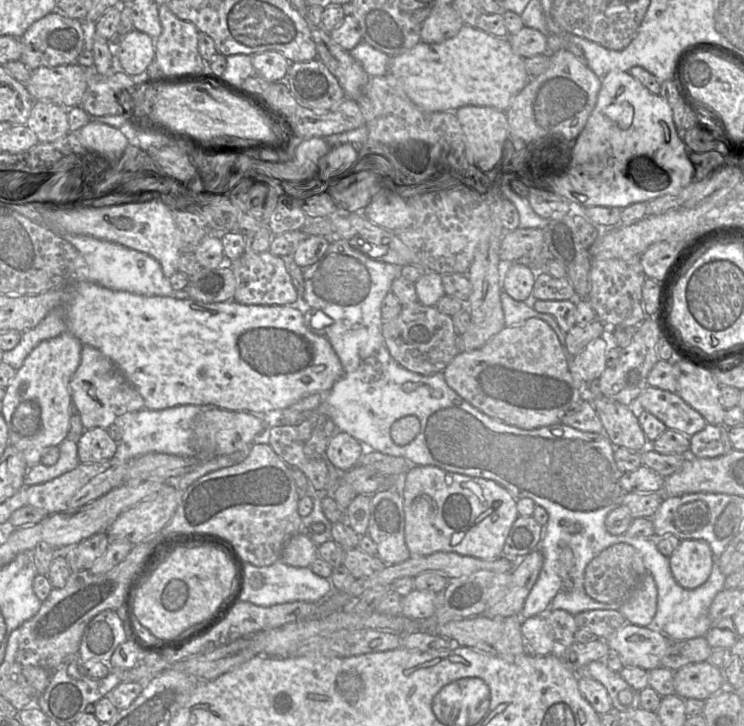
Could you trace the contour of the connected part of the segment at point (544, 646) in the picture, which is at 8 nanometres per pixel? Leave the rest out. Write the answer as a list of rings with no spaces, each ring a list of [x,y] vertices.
[[[535,615],[523,619],[521,634],[526,652],[534,655],[548,655],[556,652],[552,631],[545,615]]]

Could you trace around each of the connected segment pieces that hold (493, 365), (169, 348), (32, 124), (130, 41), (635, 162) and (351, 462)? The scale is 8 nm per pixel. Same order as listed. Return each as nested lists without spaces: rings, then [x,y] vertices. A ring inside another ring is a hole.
[[[530,318],[517,327],[504,327],[484,346],[460,352],[443,370],[447,385],[484,414],[525,430],[560,424],[566,414],[582,402],[567,360],[554,330],[543,320]]]
[[[77,282],[69,288],[64,305],[68,332],[83,345],[97,348],[109,358],[138,390],[148,410],[163,410],[175,406],[197,405],[203,408],[220,408],[228,411],[251,412],[266,415],[289,407],[315,393],[328,393],[343,376],[343,367],[331,344],[324,336],[313,334],[304,324],[303,314],[290,306],[244,305],[234,300],[219,303],[203,303],[192,299],[175,299],[164,296],[144,296],[127,291],[117,291],[92,282]]]
[[[34,101],[26,126],[37,141],[56,140],[70,133],[67,109],[49,101]]]
[[[134,28],[117,40],[113,50],[125,73],[139,76],[155,59],[155,39]]]
[[[611,71],[601,79],[597,103],[576,140],[575,157],[568,172],[548,187],[576,208],[617,207],[623,209],[673,191],[692,179],[693,150],[675,120],[672,107],[649,91],[629,72]]]
[[[337,431],[326,449],[326,459],[339,471],[346,472],[356,466],[366,447],[350,435]]]

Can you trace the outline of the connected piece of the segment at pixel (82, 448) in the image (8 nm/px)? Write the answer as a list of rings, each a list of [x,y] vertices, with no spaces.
[[[105,428],[85,430],[77,442],[80,463],[105,462],[114,457],[118,443]]]

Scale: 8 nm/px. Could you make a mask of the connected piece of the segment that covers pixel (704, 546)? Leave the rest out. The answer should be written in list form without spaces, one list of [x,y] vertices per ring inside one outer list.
[[[682,540],[669,561],[676,582],[685,589],[695,589],[709,578],[714,556],[705,540]]]

